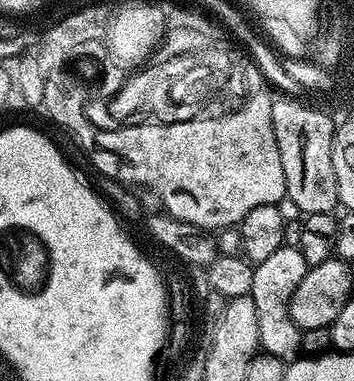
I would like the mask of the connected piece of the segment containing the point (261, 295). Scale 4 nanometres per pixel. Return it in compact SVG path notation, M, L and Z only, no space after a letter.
M280 247L278 253L255 264L251 297L254 310L258 313L258 337L263 354L273 355L285 361L291 361L301 354L302 332L290 317L290 301L294 297L294 289L302 285L302 277L306 277L308 268L306 257L302 257L299 247Z

